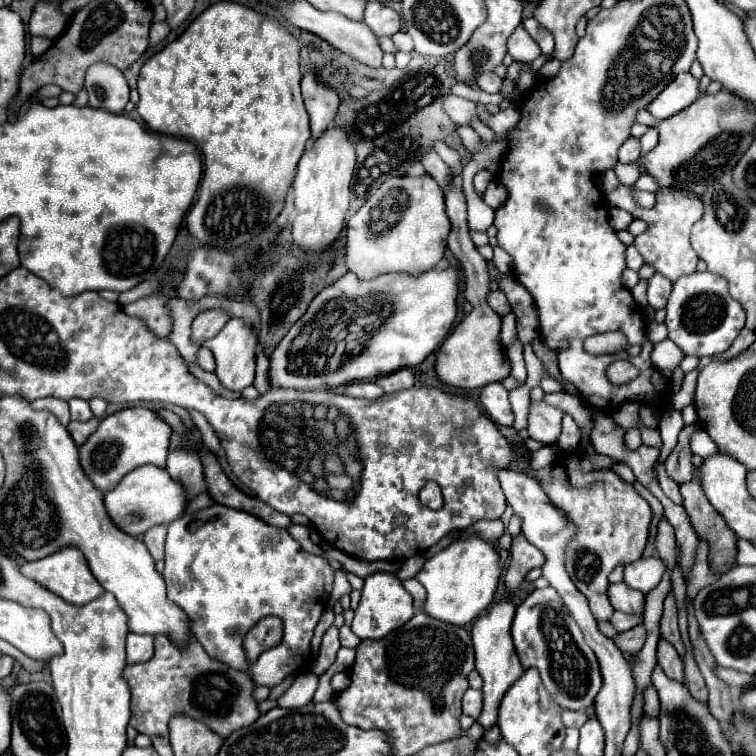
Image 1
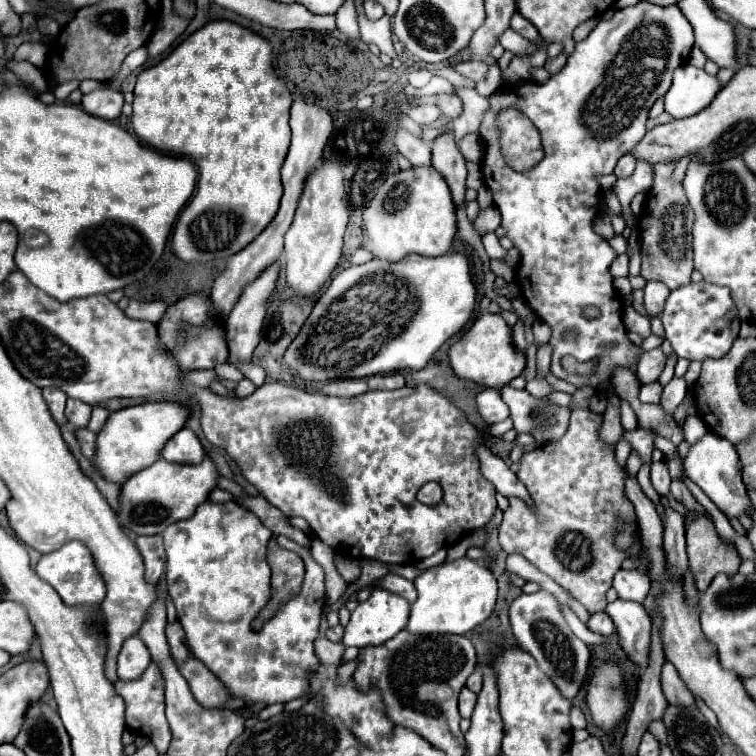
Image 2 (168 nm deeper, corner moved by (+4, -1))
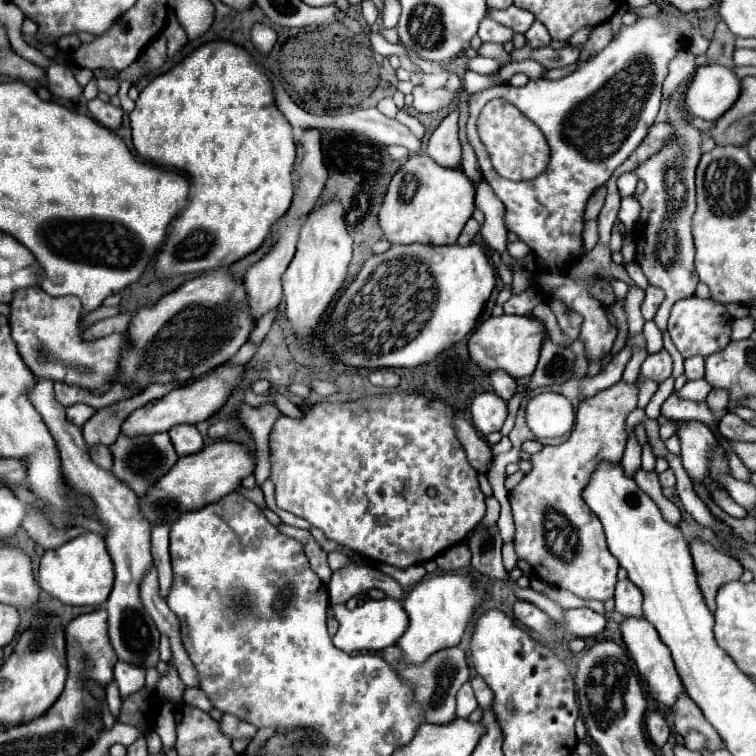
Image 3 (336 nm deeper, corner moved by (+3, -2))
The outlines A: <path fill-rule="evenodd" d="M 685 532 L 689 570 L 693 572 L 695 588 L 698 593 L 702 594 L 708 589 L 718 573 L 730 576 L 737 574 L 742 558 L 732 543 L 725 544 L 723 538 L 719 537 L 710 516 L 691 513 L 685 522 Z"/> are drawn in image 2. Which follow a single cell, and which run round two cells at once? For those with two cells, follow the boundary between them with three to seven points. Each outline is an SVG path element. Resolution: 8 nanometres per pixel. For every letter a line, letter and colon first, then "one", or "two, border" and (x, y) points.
A: one

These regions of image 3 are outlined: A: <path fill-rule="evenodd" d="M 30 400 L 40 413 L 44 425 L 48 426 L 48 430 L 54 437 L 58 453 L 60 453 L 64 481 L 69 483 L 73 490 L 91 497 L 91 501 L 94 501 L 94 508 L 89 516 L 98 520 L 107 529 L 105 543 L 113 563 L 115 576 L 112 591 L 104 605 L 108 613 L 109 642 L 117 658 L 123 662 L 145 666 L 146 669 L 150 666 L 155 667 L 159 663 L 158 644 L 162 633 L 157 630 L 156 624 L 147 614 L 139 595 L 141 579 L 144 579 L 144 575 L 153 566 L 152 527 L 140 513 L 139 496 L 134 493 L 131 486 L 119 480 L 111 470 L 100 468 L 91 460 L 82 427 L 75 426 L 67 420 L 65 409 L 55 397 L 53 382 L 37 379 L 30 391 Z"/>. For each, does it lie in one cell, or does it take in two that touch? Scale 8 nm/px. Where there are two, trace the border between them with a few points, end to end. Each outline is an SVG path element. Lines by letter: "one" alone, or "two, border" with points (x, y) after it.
A: one

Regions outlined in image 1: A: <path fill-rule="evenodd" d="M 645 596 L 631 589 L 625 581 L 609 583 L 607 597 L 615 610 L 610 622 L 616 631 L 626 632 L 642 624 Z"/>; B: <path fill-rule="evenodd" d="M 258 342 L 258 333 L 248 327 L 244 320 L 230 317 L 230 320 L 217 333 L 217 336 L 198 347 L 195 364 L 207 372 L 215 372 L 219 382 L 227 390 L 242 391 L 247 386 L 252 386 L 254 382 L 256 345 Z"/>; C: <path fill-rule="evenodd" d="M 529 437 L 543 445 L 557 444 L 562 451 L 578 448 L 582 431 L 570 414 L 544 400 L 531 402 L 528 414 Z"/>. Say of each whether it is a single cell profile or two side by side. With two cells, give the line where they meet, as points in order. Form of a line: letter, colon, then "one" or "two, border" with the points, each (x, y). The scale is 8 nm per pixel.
A: two, border (615, 611), (629, 612), (642, 613)
B: two, border (205, 344), (212, 354), (214, 371)
C: two, border (563, 415), (560, 418), (561, 428), (557, 443)

